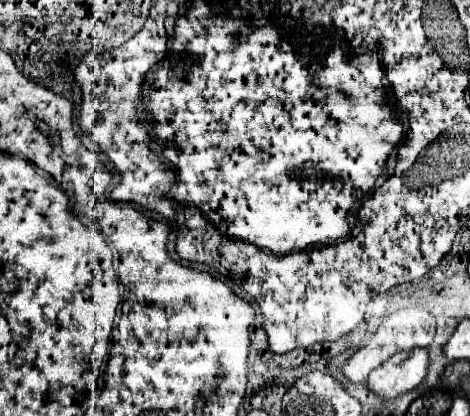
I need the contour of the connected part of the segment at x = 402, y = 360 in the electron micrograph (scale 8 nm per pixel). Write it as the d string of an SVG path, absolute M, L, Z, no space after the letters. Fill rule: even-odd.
M425 348L395 354L369 374L367 386L375 396L391 400L415 390L425 380L427 366L429 356Z

